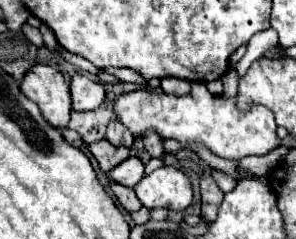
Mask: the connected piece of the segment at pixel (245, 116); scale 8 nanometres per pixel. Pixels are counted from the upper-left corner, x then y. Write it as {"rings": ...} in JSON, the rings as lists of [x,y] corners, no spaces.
{"rings":[[[192,82],[188,94],[176,96],[162,90],[134,90],[112,100],[116,118],[136,136],[142,138],[144,132],[158,132],[162,138],[172,138],[182,144],[184,150],[192,150],[194,144],[208,148],[220,158],[240,160],[250,154],[266,154],[280,144],[276,136],[274,112],[266,106],[252,104],[248,112],[238,110],[236,96],[212,94],[200,82]]]}

